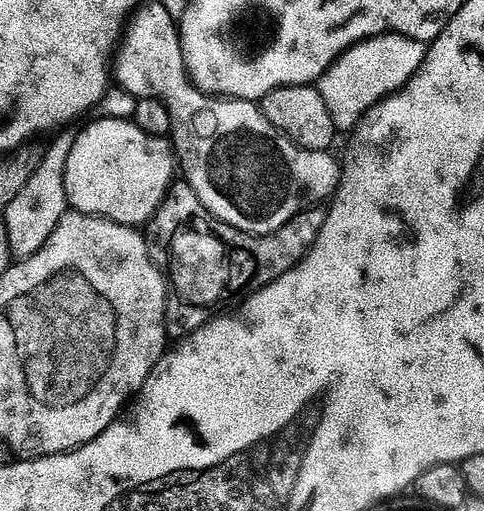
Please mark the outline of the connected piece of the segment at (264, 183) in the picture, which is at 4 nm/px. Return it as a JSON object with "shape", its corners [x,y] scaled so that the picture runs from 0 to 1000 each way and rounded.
{"shape":[[[444,186],[440,196],[432,198],[432,205],[424,205],[424,221],[407,221],[407,237],[399,237],[399,260],[390,260],[390,268],[399,268],[399,299],[382,299],[380,315],[370,319],[370,323],[390,323],[390,341],[380,346],[380,352],[403,374],[403,382],[415,391],[419,405],[428,405],[432,419],[446,425],[457,438],[475,440],[504,456],[525,456],[529,464],[550,464],[554,456],[576,452],[593,434],[610,429],[610,421],[678,395],[688,380],[696,376],[696,368],[705,364],[709,331],[698,309],[694,315],[686,307],[690,303],[686,297],[661,299],[649,292],[628,292],[626,286],[614,284],[591,260],[576,258],[564,247],[560,233],[552,233],[552,225],[539,213],[537,204],[519,198],[494,198],[463,186]]]}

